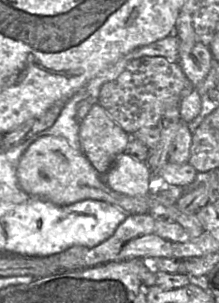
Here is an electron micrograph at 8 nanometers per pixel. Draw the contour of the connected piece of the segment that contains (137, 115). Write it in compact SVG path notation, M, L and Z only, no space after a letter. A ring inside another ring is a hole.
M143 56L131 60L117 78L104 83L98 99L108 115L133 134L141 128L159 126L167 105L180 103L188 85L191 82L177 61L164 56Z

